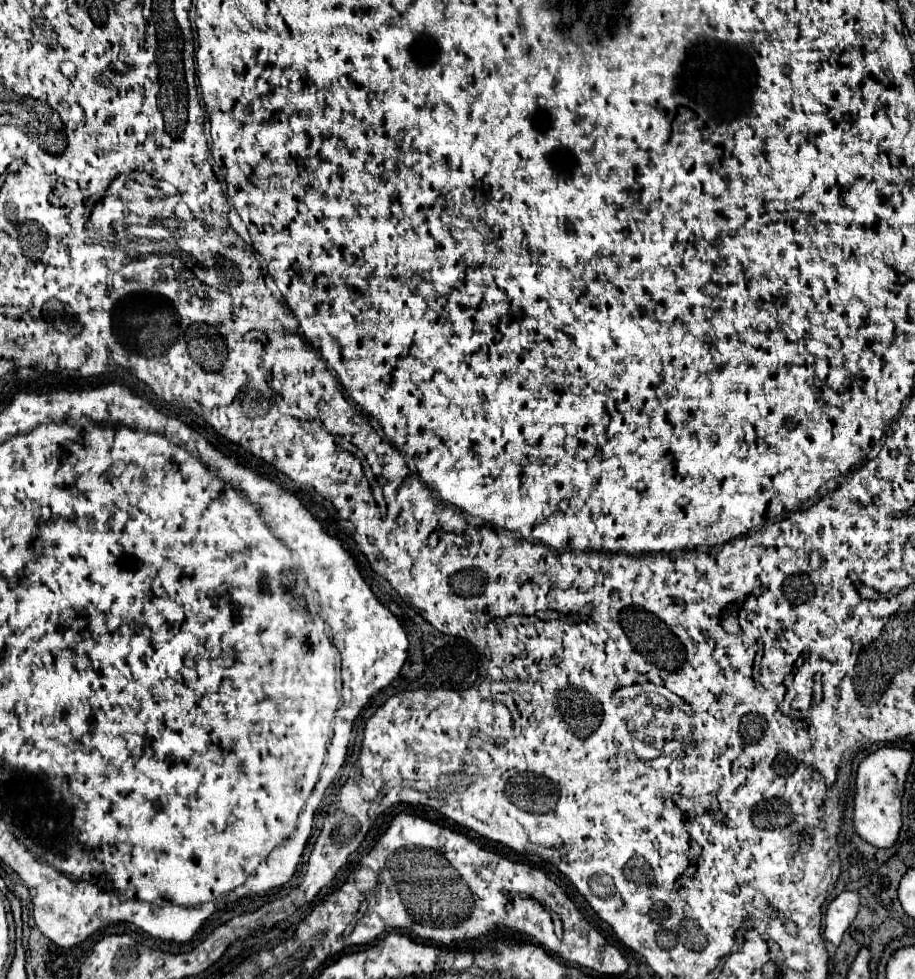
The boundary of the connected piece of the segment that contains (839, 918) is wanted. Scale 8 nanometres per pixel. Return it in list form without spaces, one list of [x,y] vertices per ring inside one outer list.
[[[842,892],[828,904],[826,916],[824,916],[824,922],[826,922],[824,938],[828,942],[832,942],[834,946],[838,946],[842,942],[842,934],[854,920],[854,916],[858,912],[858,904],[860,904],[860,900],[858,900],[856,892]]]

